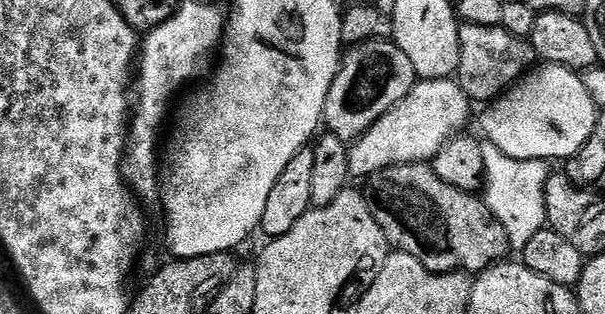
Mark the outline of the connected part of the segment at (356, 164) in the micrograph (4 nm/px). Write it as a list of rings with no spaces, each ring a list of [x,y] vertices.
[[[453,78],[424,79],[415,82],[414,87],[400,102],[392,105],[372,129],[349,144],[348,165],[350,174],[356,180],[388,169],[393,163],[430,163],[444,149],[450,140],[458,138],[467,130],[472,101],[462,92]]]

